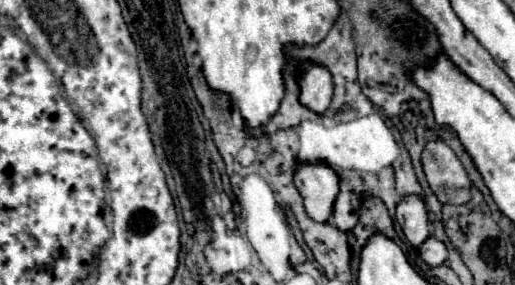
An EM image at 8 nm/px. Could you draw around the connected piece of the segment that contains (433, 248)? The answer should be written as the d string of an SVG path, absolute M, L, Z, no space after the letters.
M427 238L419 246L419 256L421 256L421 260L427 266L435 268L435 266L439 266L439 264L443 264L447 260L447 250L445 250L445 244L443 242L439 242L435 238Z

